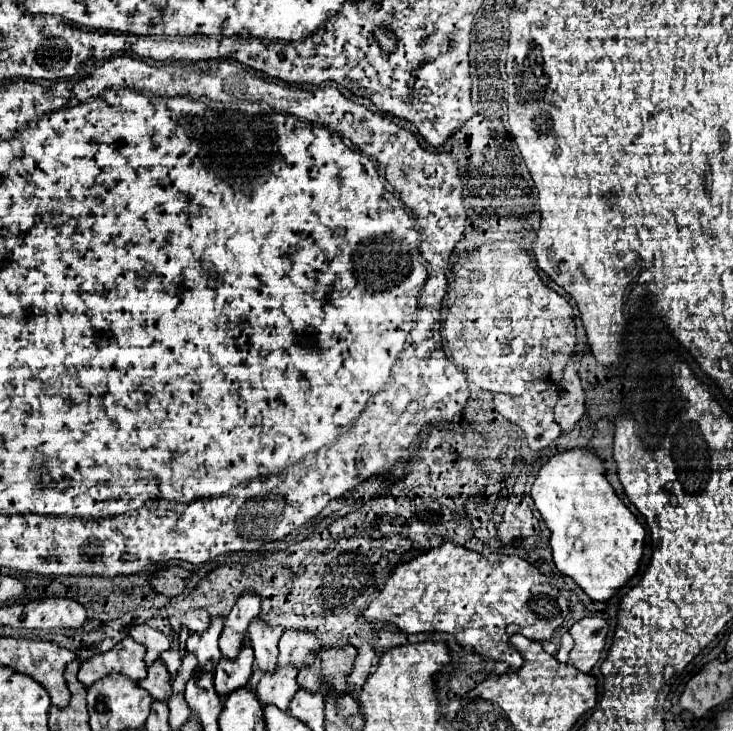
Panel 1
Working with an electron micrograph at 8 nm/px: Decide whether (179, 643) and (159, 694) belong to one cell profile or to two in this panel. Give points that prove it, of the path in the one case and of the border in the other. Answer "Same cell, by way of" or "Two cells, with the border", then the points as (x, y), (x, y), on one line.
Two cells, with the border (160, 659), (165, 663), (166, 669), (168, 670), (170, 681), (172, 681)

